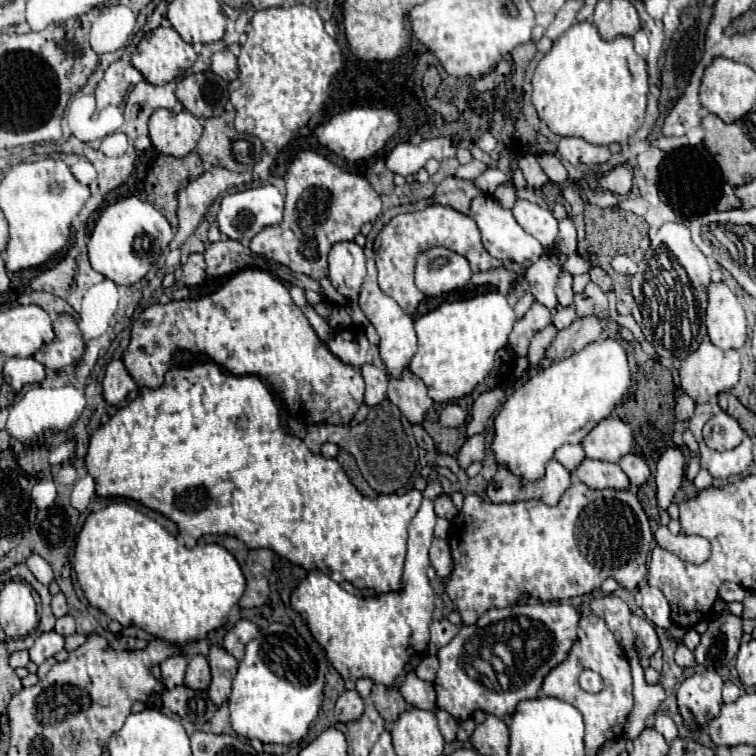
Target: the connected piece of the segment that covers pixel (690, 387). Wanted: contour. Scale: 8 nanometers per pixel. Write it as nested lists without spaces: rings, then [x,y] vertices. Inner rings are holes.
[[[702,340],[702,346],[698,346],[698,350],[690,354],[690,358],[680,360],[680,386],[694,402],[704,404],[710,400],[710,396],[734,388],[738,384],[738,372],[740,372],[740,354],[736,350],[720,350],[710,340]]]

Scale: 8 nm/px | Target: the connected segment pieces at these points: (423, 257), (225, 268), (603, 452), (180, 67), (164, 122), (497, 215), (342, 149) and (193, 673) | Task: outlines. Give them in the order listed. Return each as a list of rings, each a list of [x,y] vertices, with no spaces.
[[[428,248],[414,262],[414,280],[424,296],[440,296],[464,288],[470,276],[468,260],[448,248]]]
[[[218,240],[206,246],[206,272],[208,276],[228,276],[238,270],[246,270],[246,266],[254,266],[254,254],[248,246],[242,246],[236,240]]]
[[[608,416],[582,440],[586,458],[618,462],[632,448],[632,428],[618,416]]]
[[[158,26],[144,34],[130,60],[150,84],[160,86],[182,76],[196,62],[196,52],[174,28]]]
[[[156,110],[150,116],[150,140],[160,154],[170,154],[176,158],[186,156],[196,148],[198,138],[202,136],[200,120],[190,112],[172,112]]]
[[[480,194],[478,198],[472,200],[470,218],[478,224],[478,230],[482,234],[482,244],[488,250],[488,254],[498,260],[514,260],[514,262],[520,262],[522,266],[530,266],[538,260],[542,252],[546,252],[546,248],[540,246],[538,240],[534,240],[528,232],[522,230],[522,226],[518,226],[518,222],[512,216],[512,210],[502,208],[490,194],[488,198],[486,194]]]
[[[353,107],[346,112],[340,112],[336,116],[332,116],[328,122],[322,122],[316,128],[316,138],[318,142],[332,150],[334,154],[346,158],[346,160],[366,160],[370,156],[374,156],[378,150],[382,150],[382,146],[386,144],[388,138],[394,136],[394,132],[398,130],[398,116],[386,107]]]
[[[196,654],[190,658],[184,684],[192,690],[206,690],[210,686],[210,668],[208,668],[208,660],[204,656]]]

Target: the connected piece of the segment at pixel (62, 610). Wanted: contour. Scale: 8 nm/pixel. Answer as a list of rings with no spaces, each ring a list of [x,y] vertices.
[[[62,592],[56,594],[56,596],[52,596],[52,612],[54,612],[56,618],[60,618],[60,616],[64,616],[64,614],[68,612],[68,608],[66,608],[66,598],[64,598]]]

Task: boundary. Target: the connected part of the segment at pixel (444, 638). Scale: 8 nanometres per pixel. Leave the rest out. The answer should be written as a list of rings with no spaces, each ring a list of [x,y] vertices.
[[[446,618],[434,620],[434,622],[430,624],[430,644],[428,644],[428,652],[436,652],[438,648],[446,646],[461,627],[463,627],[462,624],[454,626],[454,624],[450,624]]]

